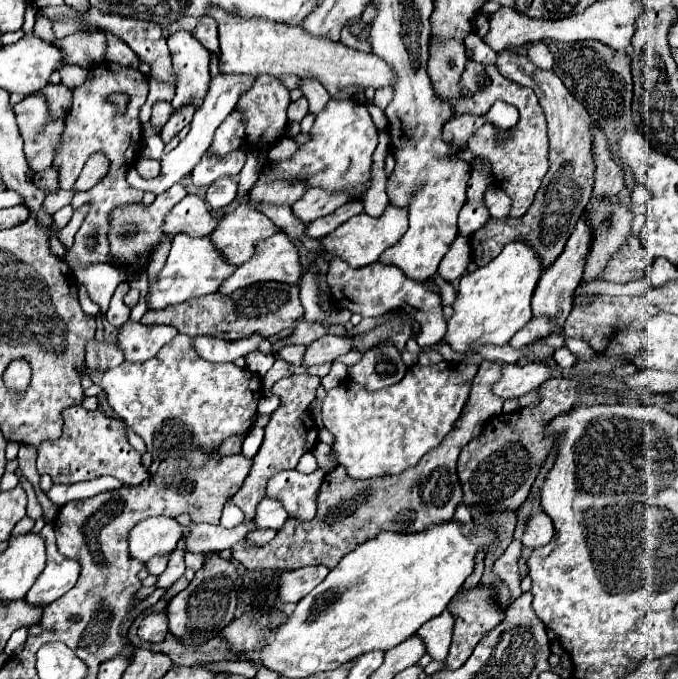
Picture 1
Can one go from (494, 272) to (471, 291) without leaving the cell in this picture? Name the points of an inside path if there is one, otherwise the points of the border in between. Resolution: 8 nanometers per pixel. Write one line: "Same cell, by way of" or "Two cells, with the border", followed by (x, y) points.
Same cell, by way of (484, 282)

